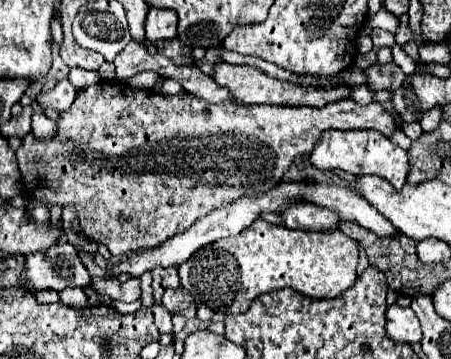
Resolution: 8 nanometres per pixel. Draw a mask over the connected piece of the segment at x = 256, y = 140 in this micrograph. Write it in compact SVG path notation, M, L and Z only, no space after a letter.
M104 82L104 84L94 84L94 86L78 92L74 106L68 112L60 114L56 138L36 140L32 134L28 134L26 138L22 138L22 146L16 150L16 156L18 156L18 166L22 172L22 182L34 200L46 202L48 208L54 204L62 204L62 206L76 204L78 206L78 220L82 224L86 238L96 240L98 244L104 244L112 256L124 256L124 254L134 252L134 250L148 250L152 246L160 246L160 242L166 242L168 238L184 232L188 226L192 226L204 214L210 214L212 210L226 206L228 202L234 202L236 198L242 198L244 194L260 194L260 192L270 190L272 186L280 184L284 172L290 168L290 164L296 160L296 156L310 154L312 146L318 142L320 134L324 130L330 130L330 128L336 128L336 130L376 130L384 136L390 136L396 130L394 118L378 102L372 102L368 106L360 106L354 100L346 98L340 102L330 102L322 110L320 108L306 108L306 106L304 108L286 108L286 106L268 106L268 104L244 106L244 104L234 104L234 102L210 104L210 102L198 100L186 92L180 92L178 96L162 96L158 92L152 92L152 90L132 88L124 82L116 82L116 84Z

